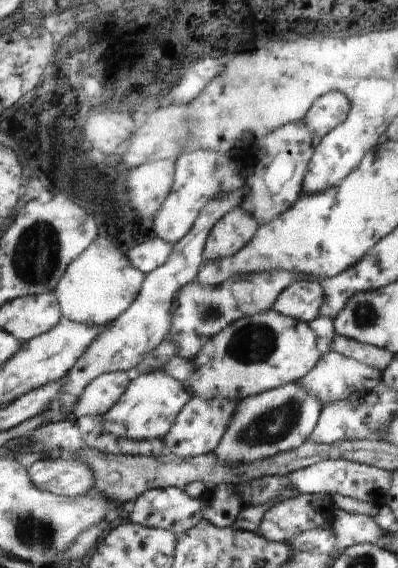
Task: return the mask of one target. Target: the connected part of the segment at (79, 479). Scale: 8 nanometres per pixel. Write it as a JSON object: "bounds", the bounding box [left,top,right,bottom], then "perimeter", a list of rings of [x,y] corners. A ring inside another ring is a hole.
{"bounds":[29,457,94,498],"perimeter":[[[44,457],[29,469],[34,484],[41,490],[77,498],[94,491],[94,468],[78,458]]]}

